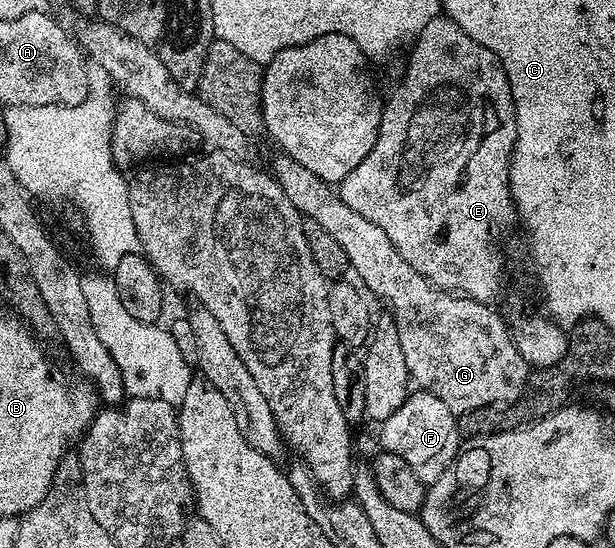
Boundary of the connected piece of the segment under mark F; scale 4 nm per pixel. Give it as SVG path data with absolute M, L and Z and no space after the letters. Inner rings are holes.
M423 389L409 394L407 401L379 428L383 450L406 464L422 482L431 485L442 477L462 450L457 416L438 397Z

